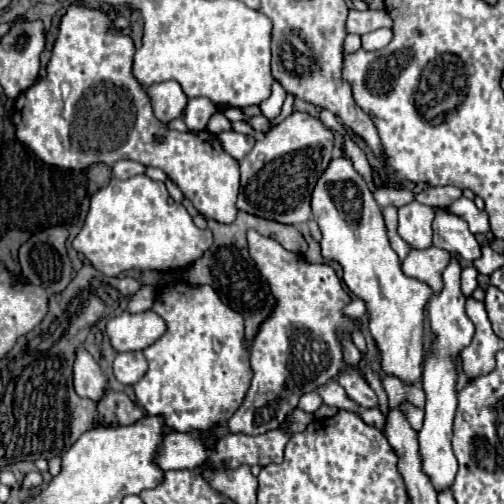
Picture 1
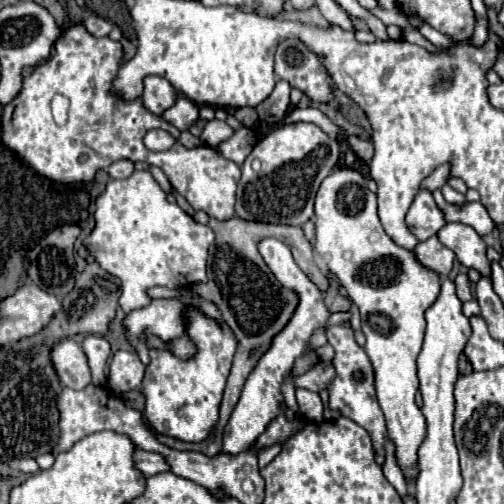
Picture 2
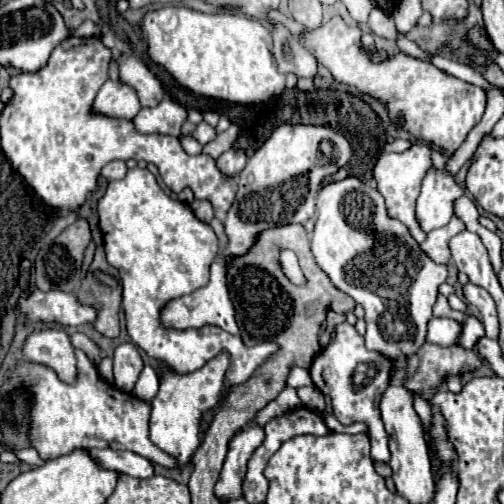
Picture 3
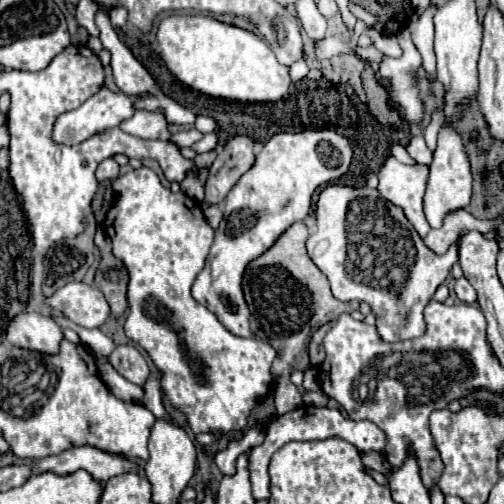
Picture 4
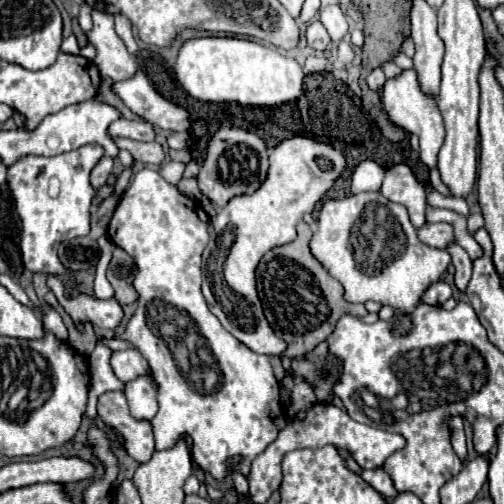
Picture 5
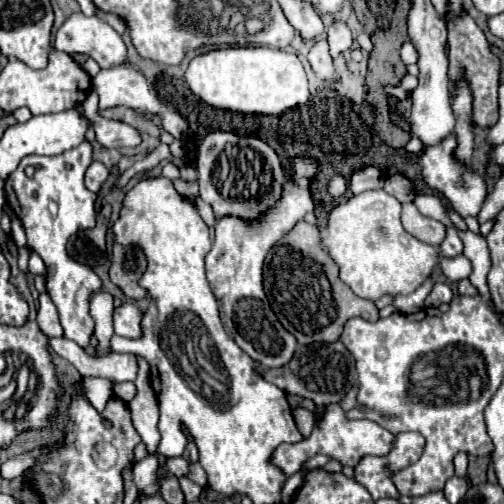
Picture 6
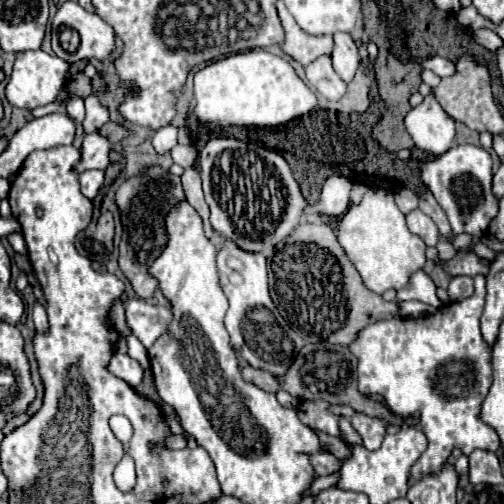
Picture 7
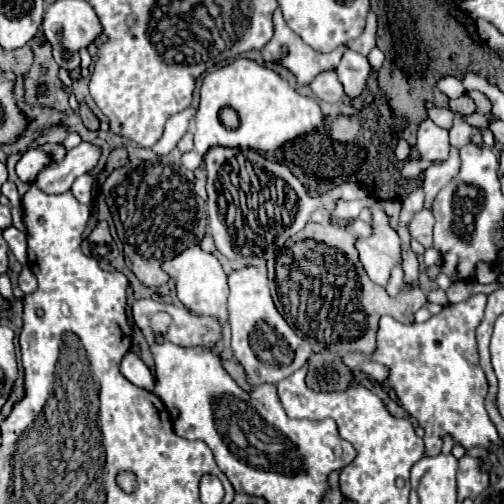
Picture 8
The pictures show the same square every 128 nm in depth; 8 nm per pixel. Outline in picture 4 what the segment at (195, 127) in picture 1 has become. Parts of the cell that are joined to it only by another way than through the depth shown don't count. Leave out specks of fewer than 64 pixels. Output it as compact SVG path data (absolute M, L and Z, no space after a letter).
M138 110L132 118L120 122L120 128L138 138L156 138L156 140L170 140L168 122L160 112Z

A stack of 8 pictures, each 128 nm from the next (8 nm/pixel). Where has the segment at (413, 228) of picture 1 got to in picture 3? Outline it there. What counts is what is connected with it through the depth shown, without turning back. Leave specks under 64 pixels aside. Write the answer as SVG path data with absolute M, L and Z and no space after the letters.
M432 166L422 180L422 192L420 192L420 198L418 198L418 204L416 204L416 216L418 216L422 230L430 232L434 228L446 226L450 222L452 214L454 214L454 200L460 198L460 196L464 196L464 188L454 180L454 176L444 168L436 170Z

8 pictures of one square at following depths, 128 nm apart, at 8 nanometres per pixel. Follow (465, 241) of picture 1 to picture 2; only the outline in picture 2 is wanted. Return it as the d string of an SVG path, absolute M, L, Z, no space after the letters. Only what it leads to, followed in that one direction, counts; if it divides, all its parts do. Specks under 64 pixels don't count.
M446 224L440 232L438 232L440 242L450 248L458 262L466 268L474 268L476 272L480 272L482 278L490 278L490 262L486 258L486 242L482 240L482 236L476 234L474 228L466 226L466 224Z

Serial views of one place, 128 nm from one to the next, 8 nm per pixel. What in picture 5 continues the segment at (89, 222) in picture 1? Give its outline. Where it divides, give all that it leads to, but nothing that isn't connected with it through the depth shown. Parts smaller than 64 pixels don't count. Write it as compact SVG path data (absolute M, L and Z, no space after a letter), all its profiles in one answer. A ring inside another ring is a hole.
M144 168L144 170L140 170L140 172L136 172L134 174L134 178L132 178L132 182L130 182L130 186L124 190L124 194L122 194L122 198L120 198L120 202L118 202L118 206L116 206L116 212L114 212L114 216L112 216L112 220L110 220L110 226L108 226L108 236L110 236L110 240L116 244L116 246L120 246L122 250L126 250L134 260L136 260L136 266L138 266L138 274L136 274L136 278L134 278L134 288L136 288L136 292L138 292L138 310L136 310L136 314L132 316L132 320L128 322L128 326L126 326L126 330L124 330L124 334L122 334L122 340L126 340L126 342L130 342L146 360L148 360L148 364L150 364L150 374L152 374L152 378L154 378L154 382L156 382L156 386L158 386L158 404L160 404L160 410L158 410L158 414L154 416L154 420L152 420L152 428L154 428L154 438L156 438L156 450L166 450L166 448L172 448L172 446L176 446L178 444L178 440L182 438L182 434L188 434L190 438L192 438L192 458L194 458L194 462L204 470L204 472L208 472L210 476L214 476L218 482L222 482L224 478L228 478L230 476L230 466L232 466L232 470L234 472L240 472L240 474L244 474L246 478L248 478L248 472L250 472L250 464L252 464L252 460L260 454L260 452L264 452L264 448L268 446L268 444L272 444L272 440L276 440L276 436L278 436L278 432L280 432L280 428L284 428L284 424L288 424L288 414L286 414L286 410L284 410L284 406L282 406L282 402L280 402L280 386L278 386L278 380L274 378L274 372L272 372L272 366L270 366L270 360L268 360L268 356L264 356L264 354L256 354L256 352L252 352L250 348L246 348L242 342L238 342L230 332L226 332L224 330L224 326L220 324L220 320L208 310L208 304L206 304L206 300L204 300L204 296L202 296L202 290L200 290L200 284L202 284L202 272L200 272L200 260L202 260L202 252L204 252L204 248L206 248L206 244L208 244L208 228L210 228L210 216L204 212L204 208L200 206L200 202L198 200L192 200L192 198L188 198L188 196L184 196L184 194L180 194L178 190L176 190L176 186L172 186L172 184L168 184L162 176L160 176L160 172L158 170L154 170L154 168ZM188 334L200 334L200 350L198 350L198 354L194 352L194 348L188 348L188 350L184 350L184 352L188 352L186 356L192 356L192 358L184 358L184 356L178 356L178 344L186 344L186 342L190 342L188 338ZM180 358L184 358L184 360L180 360ZM236 456L240 456L240 460L238 462L234 462L232 464L232 460L236 458Z

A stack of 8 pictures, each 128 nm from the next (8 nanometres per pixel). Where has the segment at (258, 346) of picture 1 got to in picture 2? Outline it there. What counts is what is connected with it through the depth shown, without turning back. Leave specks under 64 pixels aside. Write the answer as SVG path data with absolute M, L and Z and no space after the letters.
M266 238L266 240L262 240L262 242L258 244L258 248L260 248L262 258L266 260L266 264L270 266L270 270L274 272L274 276L280 280L280 284L286 286L286 288L292 288L292 290L300 296L300 304L298 304L298 308L296 308L292 320L288 322L288 326L286 326L280 334L274 336L270 350L258 360L258 366L254 368L254 372L248 376L248 380L246 380L246 384L244 384L240 402L236 404L236 408L234 408L234 412L232 412L232 416L230 416L230 422L228 422L226 430L224 430L224 448L222 448L222 450L224 450L226 454L232 454L232 456L236 456L236 454L248 450L248 448L256 442L256 438L266 430L266 426L280 414L278 402L282 400L280 384L282 384L284 376L290 372L294 360L304 352L304 348L306 348L306 344L308 344L312 332L314 332L316 328L324 326L326 320L328 320L328 316L330 316L328 308L324 306L324 296L322 296L322 292L320 292L318 286L298 268L298 264L296 264L294 258L292 258L290 248L288 248L284 242L280 242L280 240L276 240L276 238Z

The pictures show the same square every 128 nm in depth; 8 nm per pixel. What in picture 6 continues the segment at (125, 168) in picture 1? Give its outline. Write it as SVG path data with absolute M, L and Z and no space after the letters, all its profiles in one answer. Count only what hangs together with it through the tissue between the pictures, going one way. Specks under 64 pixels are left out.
M92 162L90 168L86 170L86 178L84 178L84 184L88 190L92 192L98 192L102 182L108 178L108 168L102 164L102 162Z

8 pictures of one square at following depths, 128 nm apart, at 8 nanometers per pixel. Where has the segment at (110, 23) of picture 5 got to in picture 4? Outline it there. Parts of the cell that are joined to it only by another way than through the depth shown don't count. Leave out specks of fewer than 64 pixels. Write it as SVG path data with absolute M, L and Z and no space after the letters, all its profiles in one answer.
M104 10L96 12L96 26L100 30L100 40L104 50L110 52L110 66L114 72L116 86L128 96L142 96L154 90L154 80L148 70L134 58L124 42L120 42L116 30L110 24L110 16Z

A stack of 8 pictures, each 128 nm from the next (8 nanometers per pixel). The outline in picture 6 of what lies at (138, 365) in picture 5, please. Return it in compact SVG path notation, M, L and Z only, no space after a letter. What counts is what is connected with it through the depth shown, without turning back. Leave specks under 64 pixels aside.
M48 338L48 342L50 342L50 348L58 356L66 358L84 378L100 376L110 382L136 380L138 362L134 354L110 352L106 356L90 356L76 342L70 342L66 338Z

